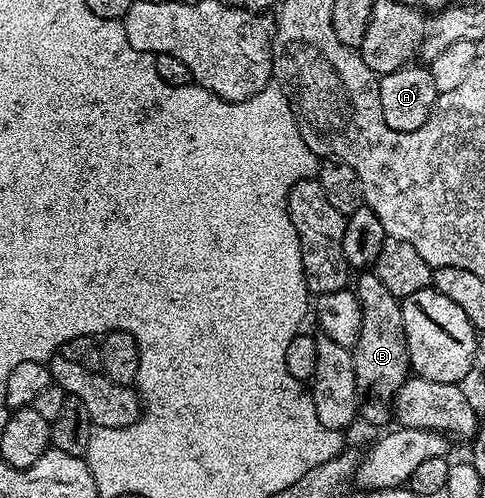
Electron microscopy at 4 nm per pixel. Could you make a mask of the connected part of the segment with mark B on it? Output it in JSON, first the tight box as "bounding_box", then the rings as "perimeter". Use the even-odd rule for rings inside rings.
{"bounding_box":[351,273,411,426],"perimeter":[[[363,273],[353,283],[355,296],[361,301],[361,337],[351,352],[355,362],[357,392],[361,395],[361,419],[373,426],[391,423],[393,419],[393,400],[403,380],[408,378],[411,362],[405,341],[403,324],[403,304],[374,273]]]}

